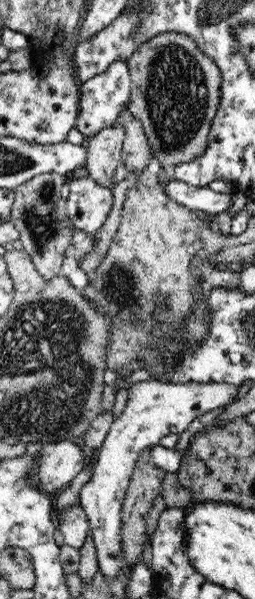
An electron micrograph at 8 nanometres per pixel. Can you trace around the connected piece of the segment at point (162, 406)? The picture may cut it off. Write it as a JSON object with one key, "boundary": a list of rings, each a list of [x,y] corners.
{"boundary":[[[146,380],[132,384],[128,390],[128,401],[122,414],[115,418],[106,439],[99,449],[93,476],[80,491],[80,505],[89,521],[97,550],[101,573],[107,579],[120,575],[124,567],[121,545],[121,511],[130,479],[140,453],[146,447],[158,446],[159,441],[171,433],[181,434],[188,425],[204,413],[236,401],[239,387],[231,383],[172,383],[171,381]]]}

